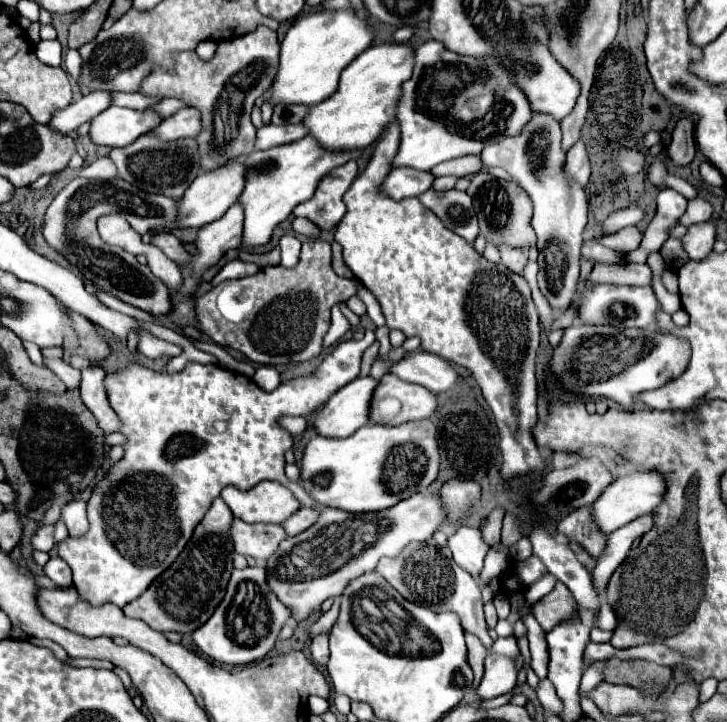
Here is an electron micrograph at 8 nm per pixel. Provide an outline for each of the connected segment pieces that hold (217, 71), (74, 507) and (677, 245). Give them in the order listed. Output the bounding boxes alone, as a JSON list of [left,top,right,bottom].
[[141,27,279,169],[61,499,89,537],[661,239,689,269]]

